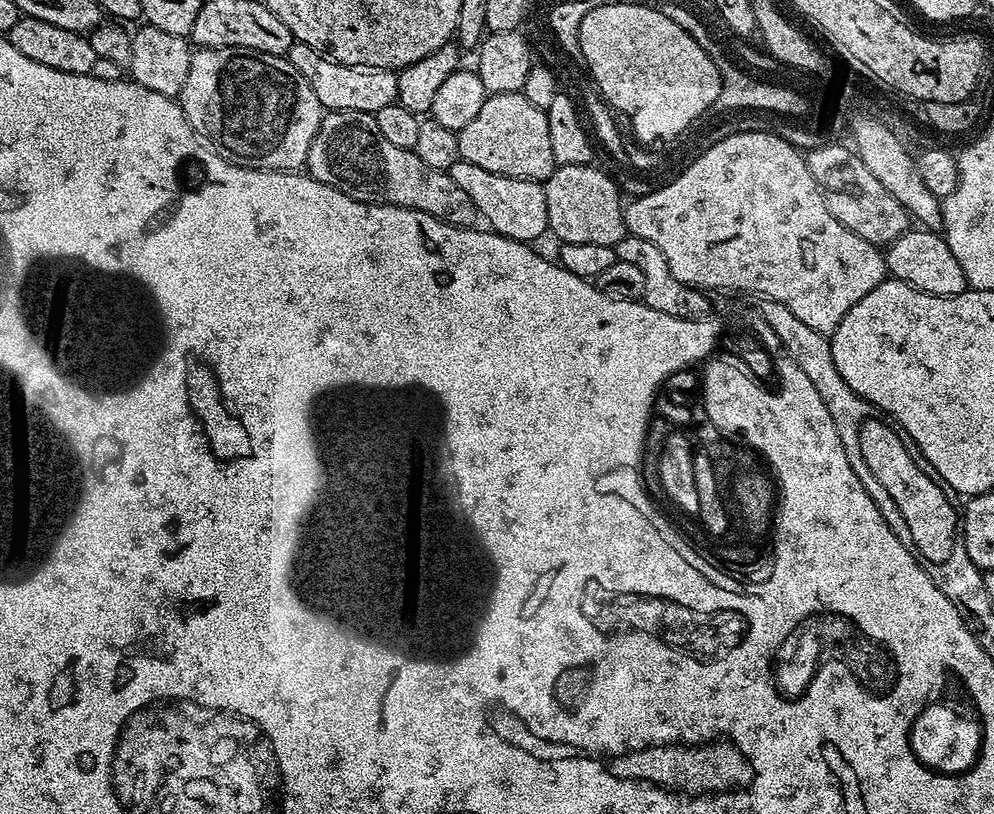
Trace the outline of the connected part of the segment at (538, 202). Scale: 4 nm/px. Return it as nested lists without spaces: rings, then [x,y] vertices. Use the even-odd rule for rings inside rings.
[[[459,158],[446,171],[451,180],[458,182],[458,190],[463,190],[466,198],[474,202],[479,219],[485,220],[483,223],[491,231],[525,242],[536,242],[543,232],[549,231],[546,194],[541,181],[490,174],[490,170],[482,170],[482,166],[474,166],[474,162]]]

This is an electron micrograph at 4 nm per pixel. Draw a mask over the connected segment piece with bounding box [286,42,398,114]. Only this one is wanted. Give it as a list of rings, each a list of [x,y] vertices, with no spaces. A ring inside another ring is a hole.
[[[295,42],[286,53],[286,59],[292,63],[298,74],[302,74],[302,78],[306,78],[310,90],[314,90],[314,98],[318,98],[321,109],[330,112],[362,110],[375,114],[382,110],[382,106],[396,103],[398,82],[396,72],[391,68],[355,68],[349,64],[339,64],[324,53]]]

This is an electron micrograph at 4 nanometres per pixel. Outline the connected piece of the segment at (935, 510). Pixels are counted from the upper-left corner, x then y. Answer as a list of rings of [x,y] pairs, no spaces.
[[[870,418],[862,426],[860,431],[862,459],[866,462],[867,468],[874,473],[874,478],[878,478],[879,484],[892,495],[902,518],[906,518],[906,526],[910,526],[910,535],[914,538],[914,550],[919,559],[928,564],[947,565],[955,546],[956,549],[958,546],[958,508],[952,505],[953,497],[946,491],[945,485],[914,455],[905,437],[887,419],[884,420]]]

